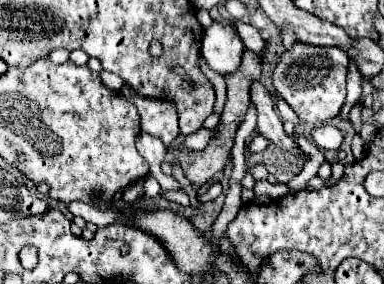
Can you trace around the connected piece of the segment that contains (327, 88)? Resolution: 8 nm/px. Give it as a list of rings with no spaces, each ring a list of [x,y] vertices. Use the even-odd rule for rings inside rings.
[[[295,42],[279,58],[271,74],[275,96],[285,100],[293,112],[309,124],[325,124],[339,116],[345,104],[345,84],[349,72],[349,56],[341,48],[309,46]]]

